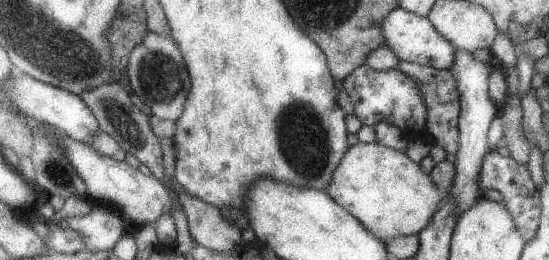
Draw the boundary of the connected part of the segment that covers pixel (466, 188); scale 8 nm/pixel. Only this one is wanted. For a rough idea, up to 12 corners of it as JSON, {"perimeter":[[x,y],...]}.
{"perimeter":[[456,50],[459,148],[450,194],[460,217],[482,195],[479,171],[499,115],[490,63]]}

